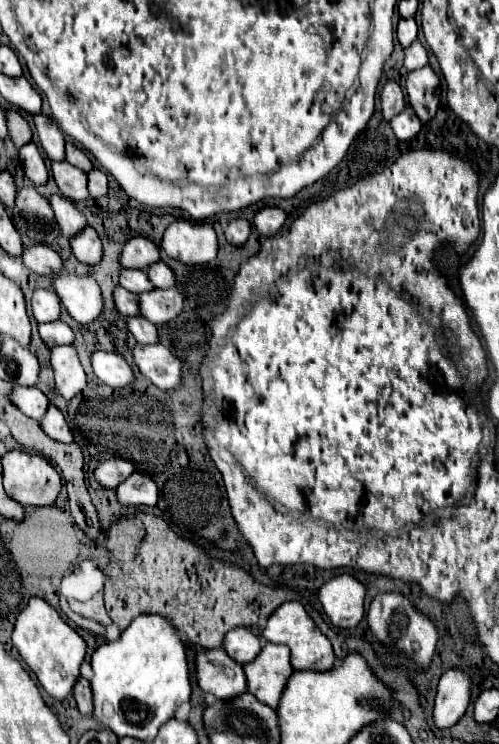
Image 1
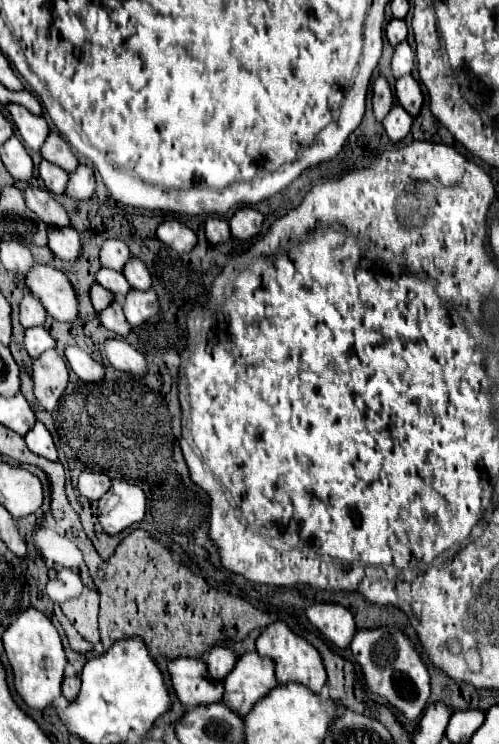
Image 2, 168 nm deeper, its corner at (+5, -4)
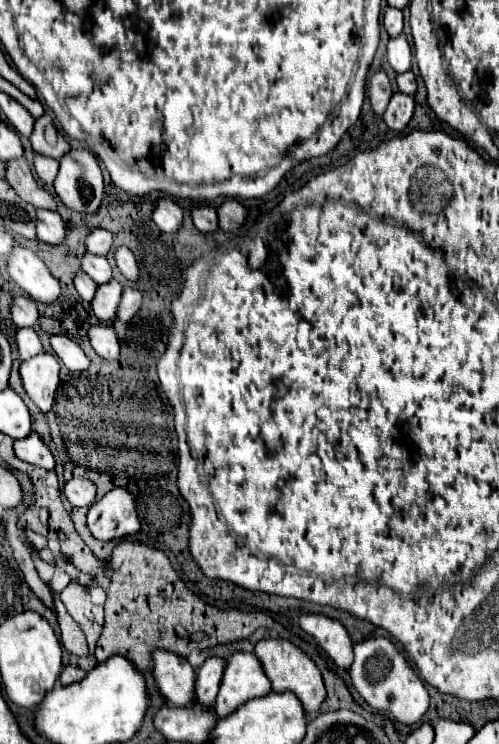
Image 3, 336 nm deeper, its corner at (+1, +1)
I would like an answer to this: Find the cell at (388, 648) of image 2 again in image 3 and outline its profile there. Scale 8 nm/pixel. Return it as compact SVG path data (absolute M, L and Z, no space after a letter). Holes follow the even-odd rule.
M370 637L354 645L354 663L348 669L354 689L382 715L404 725L414 725L430 707L430 695L418 673L408 665L404 653L386 637Z

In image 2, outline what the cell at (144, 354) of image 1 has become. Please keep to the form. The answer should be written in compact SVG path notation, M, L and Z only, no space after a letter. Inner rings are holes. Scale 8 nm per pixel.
M124 338L106 340L104 342L104 352L106 352L106 360L116 370L124 370L124 372L138 374L138 376L148 372L146 358L134 346L130 346Z

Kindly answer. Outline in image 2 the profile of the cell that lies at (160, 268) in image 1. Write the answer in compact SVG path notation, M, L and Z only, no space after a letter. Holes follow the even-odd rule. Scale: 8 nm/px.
M130 258L122 268L122 274L128 280L128 284L136 290L148 290L152 286L152 276L138 258Z

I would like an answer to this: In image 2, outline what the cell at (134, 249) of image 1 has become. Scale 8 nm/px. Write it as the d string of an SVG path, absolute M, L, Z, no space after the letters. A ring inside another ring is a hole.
M104 240L104 244L100 246L100 264L106 268L114 268L114 270L122 270L122 264L126 264L126 260L130 260L130 252L126 242L122 240Z

